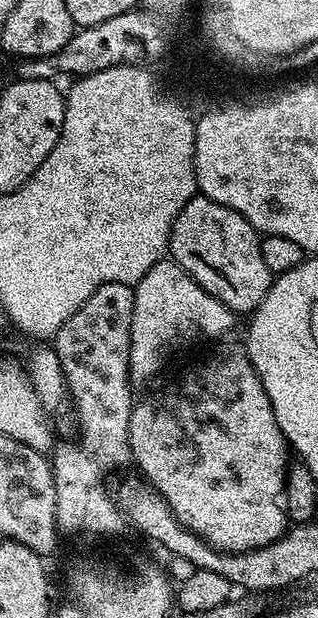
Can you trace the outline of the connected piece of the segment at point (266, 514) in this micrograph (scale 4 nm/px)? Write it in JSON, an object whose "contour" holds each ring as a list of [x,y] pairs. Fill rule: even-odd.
{"contour":[[[241,349],[234,350],[231,354],[218,354],[207,362],[199,364],[195,370],[190,370],[179,382],[171,384],[167,390],[158,390],[147,398],[142,398],[133,403],[130,411],[130,423],[128,424],[128,436],[130,437],[130,456],[133,465],[139,466],[141,477],[149,482],[158,495],[168,504],[168,508],[174,513],[176,520],[186,526],[196,536],[200,536],[208,545],[223,550],[225,554],[243,554],[249,550],[258,550],[276,541],[281,534],[288,529],[286,508],[282,505],[282,493],[286,487],[286,472],[288,461],[288,443],[276,424],[276,416],[272,416],[272,408],[268,396],[264,392],[264,386],[256,376],[252,364],[246,359]]]}

